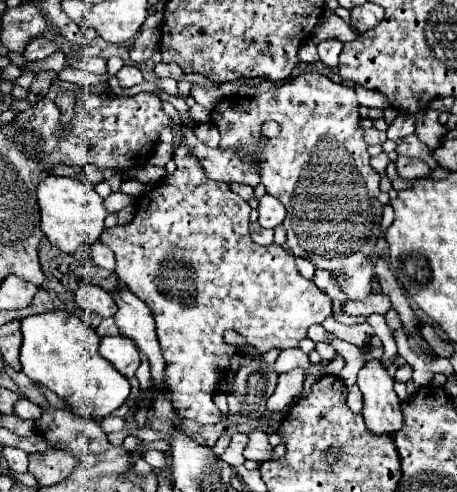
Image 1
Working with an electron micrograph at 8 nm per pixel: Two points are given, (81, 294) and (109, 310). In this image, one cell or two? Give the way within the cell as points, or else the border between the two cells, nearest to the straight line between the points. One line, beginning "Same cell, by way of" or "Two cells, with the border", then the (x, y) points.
Same cell, by way of (95, 303)

